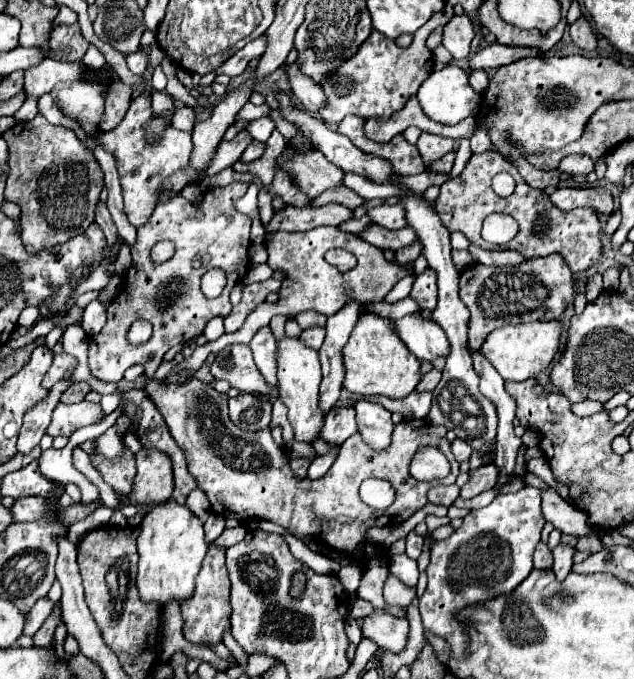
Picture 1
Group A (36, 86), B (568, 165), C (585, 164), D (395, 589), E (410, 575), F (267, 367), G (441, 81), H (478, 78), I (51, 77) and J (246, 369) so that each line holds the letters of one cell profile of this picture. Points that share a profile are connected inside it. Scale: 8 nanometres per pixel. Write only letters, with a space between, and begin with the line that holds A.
A I
B C
D
E
F
G
H
J

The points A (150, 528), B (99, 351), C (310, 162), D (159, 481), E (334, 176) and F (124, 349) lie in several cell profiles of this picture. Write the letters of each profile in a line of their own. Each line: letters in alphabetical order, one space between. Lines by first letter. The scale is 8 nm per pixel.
A
B F
C E
D

